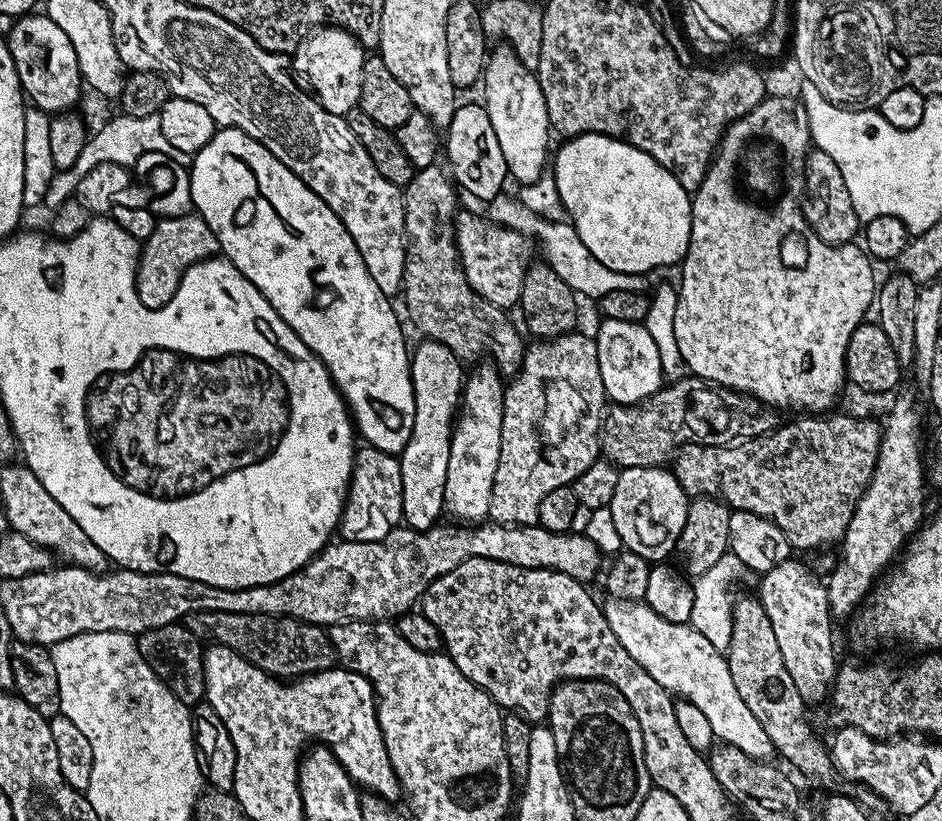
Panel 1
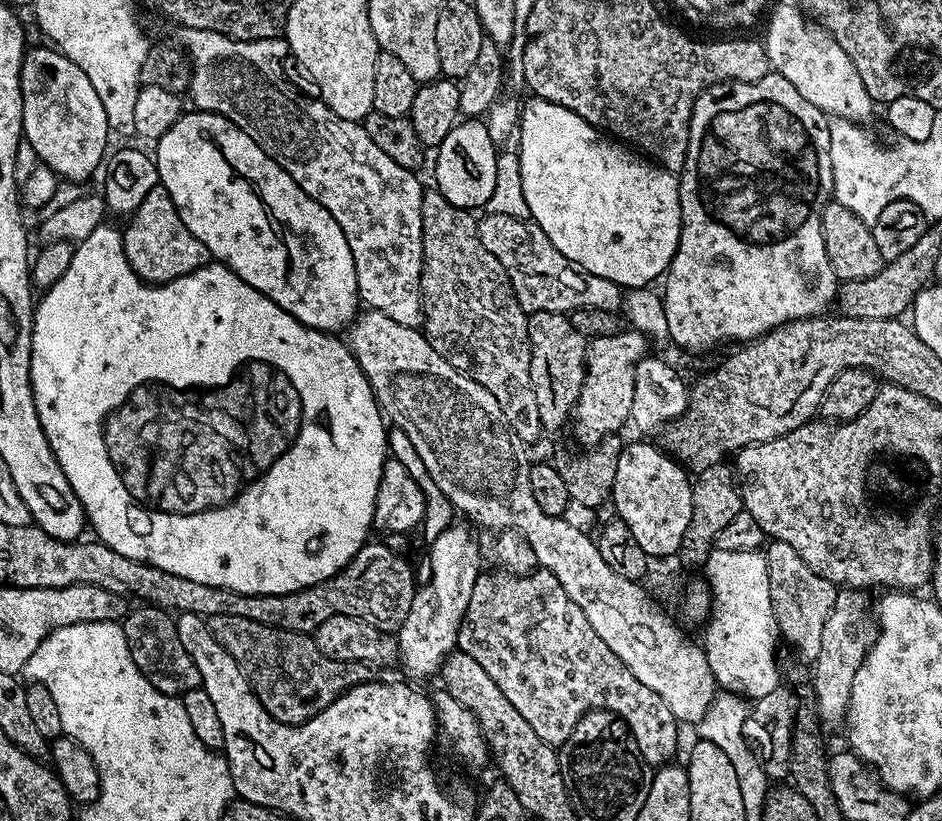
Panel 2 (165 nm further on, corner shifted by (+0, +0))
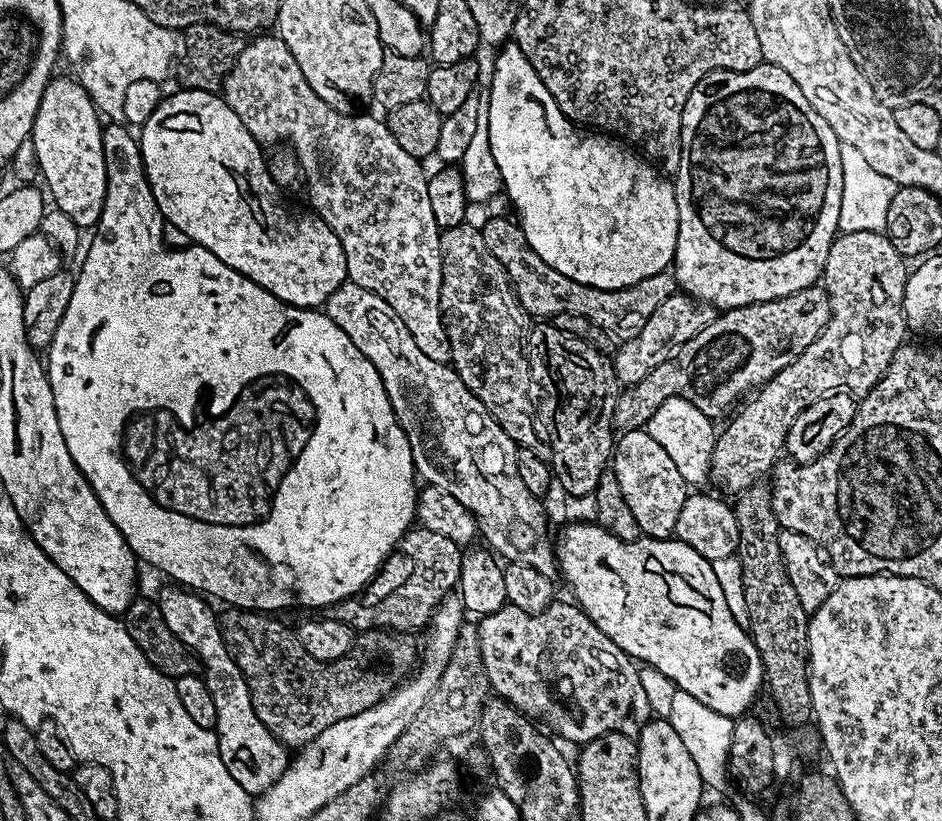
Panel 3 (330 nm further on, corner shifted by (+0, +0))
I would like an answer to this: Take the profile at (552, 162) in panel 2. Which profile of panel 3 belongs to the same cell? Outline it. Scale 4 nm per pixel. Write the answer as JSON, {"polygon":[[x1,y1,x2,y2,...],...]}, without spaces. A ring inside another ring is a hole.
{"polygon":[[515,42,505,43,496,53,498,53,496,61,492,64,492,81,486,85,490,102,490,154,494,154,494,159,498,162,503,191,514,212,516,208,517,214,515,213,515,215,518,217,520,229,524,232,526,242,534,250,534,254,538,254,538,258,542,258,542,262,546,262,546,266,554,266,554,270,558,270,558,274,566,274,566,278,570,278,582,286,590,286,598,290,629,288,642,282,642,278,650,278,654,274,665,271,673,263,678,242,678,202,673,181,669,177,667,180,664,177,667,175,657,171,639,151,625,146,619,139,608,134,587,136,584,133,587,131,581,130,573,121,569,120,566,114,562,114,558,102,554,102,550,90,546,90,546,86,542,86,542,78,538,78,534,66,530,66,526,54,522,54,522,50]]}

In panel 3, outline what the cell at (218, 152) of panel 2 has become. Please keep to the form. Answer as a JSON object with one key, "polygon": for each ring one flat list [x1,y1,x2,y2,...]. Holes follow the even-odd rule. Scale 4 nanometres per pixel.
{"polygon":[[181,87,179,91,173,96,165,95,161,99,160,105,154,110,154,114,150,114,150,118,146,118,146,122,139,125,138,128,140,161,144,163,146,170,148,191,154,194,154,202,158,202,161,216,167,223,182,230,193,245,210,250,210,254,214,254,214,258,226,262,226,266,238,270,246,278,250,278,258,286,262,286,270,294,274,294,282,303,292,304,296,308,314,309,327,305,330,294,334,294,334,290,338,290,338,286,348,280,346,258,342,255,340,243,333,237,330,226,326,226,324,219,311,210,295,212,294,209,284,205,284,200,280,197,283,196,282,189,272,181,272,176,268,172,267,159,263,155,260,157,262,145,252,137,250,130,246,130,246,126,242,126,242,118,238,118,238,114,234,114,234,110,226,103,223,95,197,88]]}

